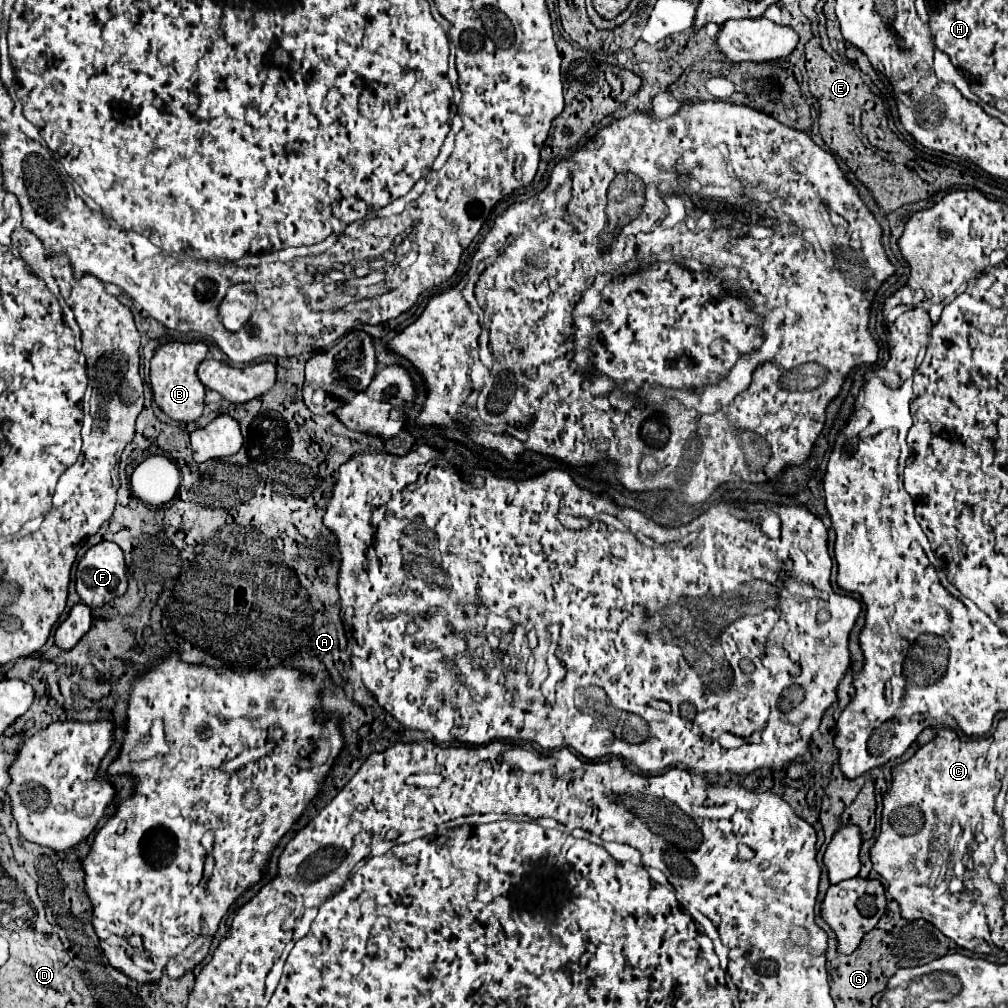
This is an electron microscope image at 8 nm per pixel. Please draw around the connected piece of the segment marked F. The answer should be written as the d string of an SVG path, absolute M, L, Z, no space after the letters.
M101 542L101 544L89 548L87 554L79 560L75 576L77 576L75 590L81 598L81 602L87 604L89 608L99 608L111 600L115 600L117 596L125 594L125 590L127 590L127 568L125 568L123 552L115 542Z

